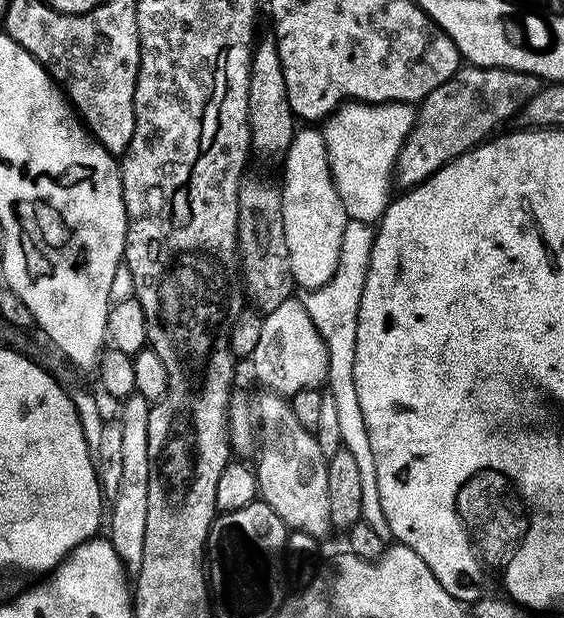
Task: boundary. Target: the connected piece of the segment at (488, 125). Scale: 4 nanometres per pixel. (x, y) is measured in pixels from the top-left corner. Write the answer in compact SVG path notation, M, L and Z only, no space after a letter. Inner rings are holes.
M459 66L452 78L432 89L432 93L421 100L417 108L418 120L398 154L394 183L402 189L419 187L441 167L505 128L505 123L525 109L543 86L543 80L527 71L513 71L507 67Z

